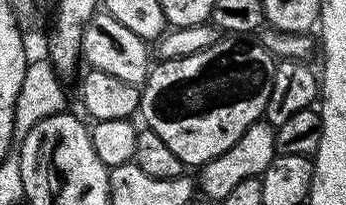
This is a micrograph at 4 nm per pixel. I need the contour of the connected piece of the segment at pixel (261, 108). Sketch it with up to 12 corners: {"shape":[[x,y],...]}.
{"shape":[[223,37],[155,62],[140,119],[200,169],[265,116],[275,56]]}

